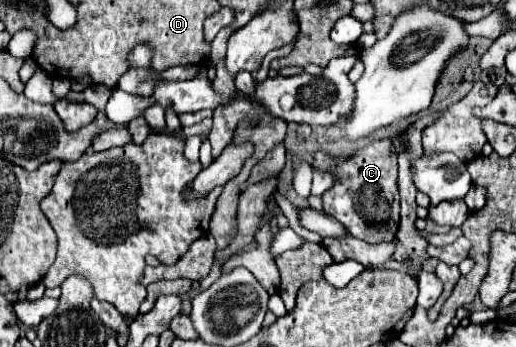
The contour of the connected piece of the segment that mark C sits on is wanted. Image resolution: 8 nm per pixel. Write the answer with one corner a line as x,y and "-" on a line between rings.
390,138
370,142
366,148
358,150
346,160
334,164
326,152
314,152
314,168
320,172
330,172
334,176
334,186
322,194
324,212
334,216
350,236
360,238
368,244
392,242
398,230
398,158
390,152

